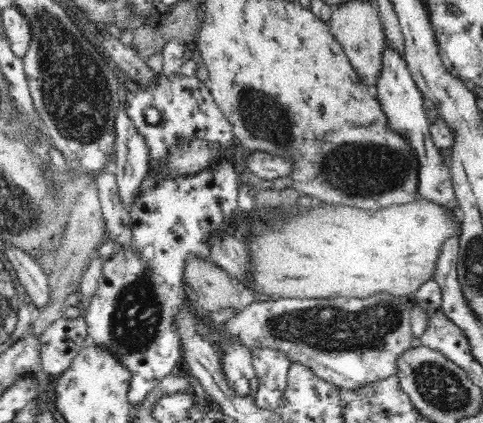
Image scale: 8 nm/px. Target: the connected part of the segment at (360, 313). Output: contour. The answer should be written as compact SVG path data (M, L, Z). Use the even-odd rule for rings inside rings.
M376 293L365 299L338 297L325 299L291 299L282 297L269 303L246 300L246 307L224 323L218 318L203 322L198 335L222 360L230 347L242 347L253 354L258 349L280 351L291 363L310 370L317 379L336 387L339 391L359 391L367 384L385 381L399 373L399 360L412 346L410 303L390 293Z

